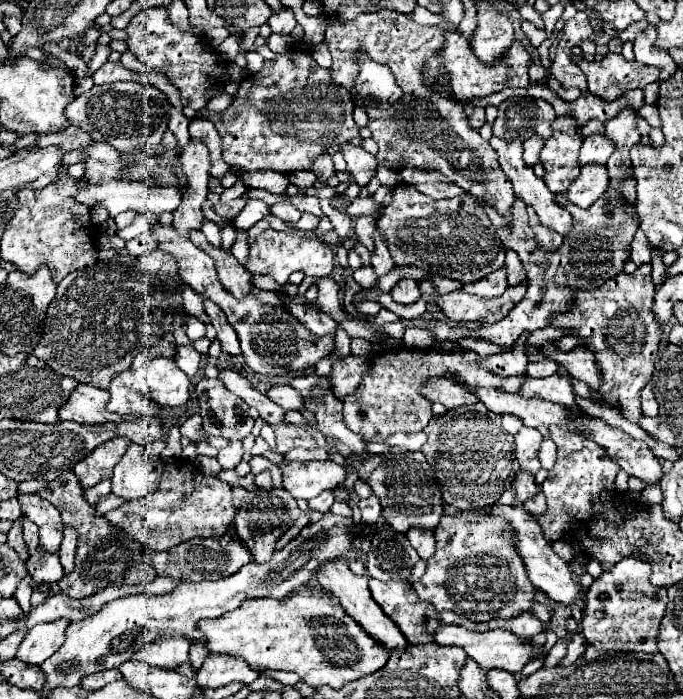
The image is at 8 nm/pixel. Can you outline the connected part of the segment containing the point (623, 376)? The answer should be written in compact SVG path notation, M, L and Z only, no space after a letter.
M644 263L636 273L618 273L596 289L574 289L574 301L568 311L552 313L550 325L568 329L580 339L580 347L590 349L600 363L600 387L590 397L604 405L616 405L630 423L640 421L640 391L648 385L658 357L664 325L652 311L654 305L652 265Z

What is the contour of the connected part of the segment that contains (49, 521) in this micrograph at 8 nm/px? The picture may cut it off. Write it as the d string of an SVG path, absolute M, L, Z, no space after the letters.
M18 493L18 501L24 515L40 527L40 543L44 545L44 549L50 553L58 553L64 529L58 509L54 509L50 503L44 503L42 497L32 493Z

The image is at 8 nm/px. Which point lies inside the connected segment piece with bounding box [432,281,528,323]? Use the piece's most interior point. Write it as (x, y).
(459, 306)

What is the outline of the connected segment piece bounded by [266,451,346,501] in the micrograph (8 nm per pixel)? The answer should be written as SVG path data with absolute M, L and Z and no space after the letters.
M268 451L266 459L276 463L284 473L284 489L294 499L314 499L322 491L336 491L344 479L346 469L334 461L306 461L306 463L288 463L282 465L282 455Z

